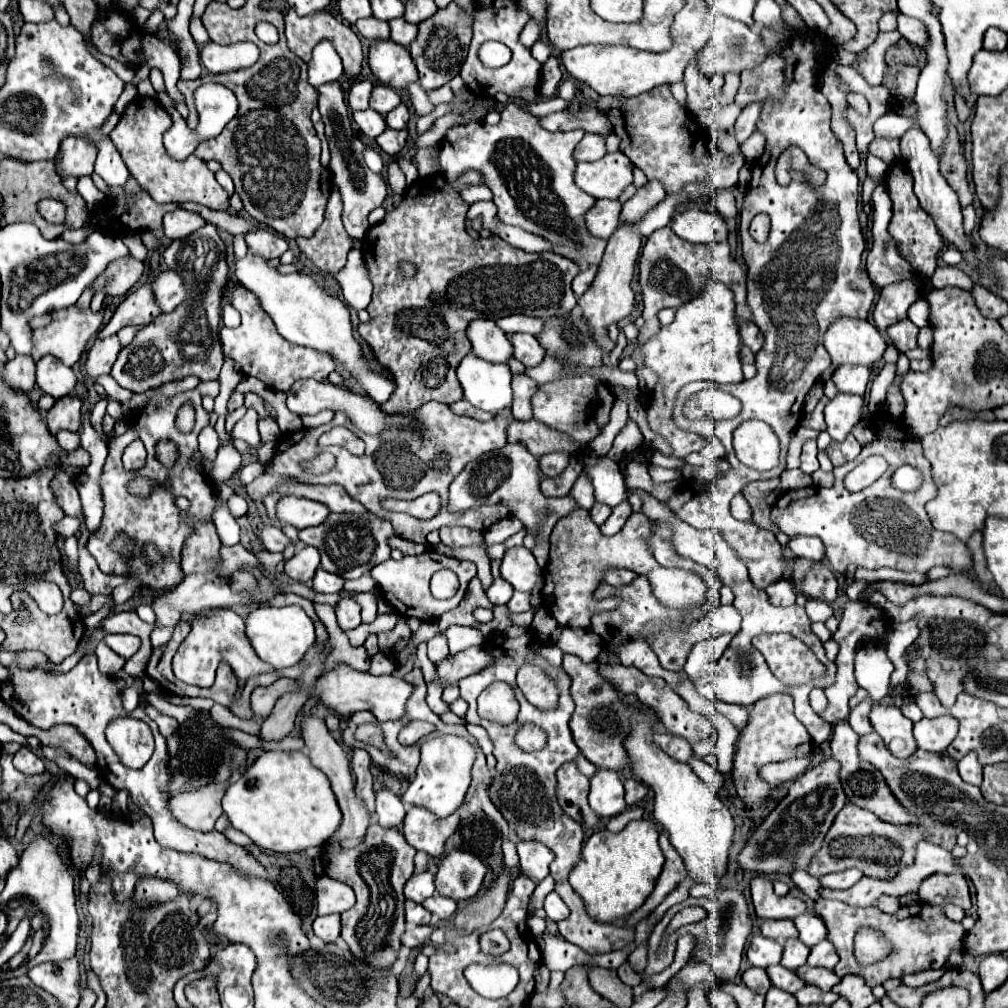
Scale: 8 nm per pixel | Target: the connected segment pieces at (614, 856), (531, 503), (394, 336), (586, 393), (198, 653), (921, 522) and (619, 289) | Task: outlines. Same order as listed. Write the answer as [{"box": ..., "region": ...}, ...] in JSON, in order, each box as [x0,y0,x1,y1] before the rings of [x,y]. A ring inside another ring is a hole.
[{"box":[570,820,664,924],"region":[[[636,820],[636,822],[630,822],[618,834],[614,834],[610,830],[598,830],[596,834],[592,834],[590,840],[582,848],[580,862],[570,872],[570,884],[572,884],[574,892],[582,898],[588,916],[592,916],[598,922],[606,922],[606,924],[626,922],[630,918],[630,914],[636,912],[646,902],[646,898],[652,894],[656,880],[662,872],[662,866],[664,866],[664,854],[658,846],[656,826],[648,820]]]},{"box":[448,444,580,568],"region":[[[506,444],[502,450],[494,450],[494,452],[488,452],[484,454],[482,458],[478,460],[472,460],[466,464],[466,468],[452,480],[450,484],[450,490],[448,490],[448,510],[452,512],[460,512],[460,510],[470,510],[470,508],[476,508],[476,506],[484,506],[484,504],[496,504],[496,502],[504,502],[504,506],[512,506],[512,512],[516,518],[522,520],[522,524],[526,528],[530,528],[535,532],[538,532],[541,545],[536,545],[532,553],[534,554],[536,561],[541,568],[545,568],[549,559],[549,536],[550,530],[554,528],[554,524],[562,518],[562,516],[568,516],[572,510],[580,508],[578,502],[570,496],[564,496],[561,498],[546,498],[540,492],[540,468],[538,468],[538,460],[526,450],[524,444]]]},{"box":[358,170,580,414],"region":[[[476,170],[462,174],[460,182],[448,182],[440,172],[418,178],[406,188],[398,208],[386,212],[384,222],[370,226],[362,240],[362,256],[374,284],[374,294],[372,302],[368,304],[370,322],[366,326],[360,324],[358,332],[374,350],[378,362],[394,376],[396,392],[386,404],[382,404],[388,414],[414,412],[430,400],[454,404],[464,398],[462,386],[456,378],[456,368],[470,352],[466,328],[472,320],[498,320],[510,314],[548,320],[556,318],[556,314],[568,314],[576,306],[572,280],[580,270],[574,262],[568,262],[568,258],[560,258],[560,254],[552,252],[524,252],[498,236],[478,240],[470,238],[465,226],[469,205],[462,200],[460,190],[476,184],[484,184],[484,178],[476,178]],[[400,260],[410,260],[416,264],[418,274],[414,278],[402,278],[398,274]]]},{"box":[532,374,614,450],"region":[[[590,374],[582,376],[564,376],[556,382],[548,382],[540,386],[540,392],[532,398],[532,410],[534,420],[548,424],[550,428],[556,428],[560,432],[566,432],[572,436],[572,440],[580,442],[584,450],[590,448],[590,442],[600,434],[600,430],[610,420],[610,410],[614,404],[612,390],[598,378]]]},{"box":[172,608,274,686],"region":[[[214,608],[214,610],[206,610],[194,616],[192,632],[180,644],[172,666],[174,666],[174,674],[178,680],[186,684],[194,684],[194,686],[212,686],[214,672],[220,660],[228,662],[240,680],[248,680],[264,672],[274,672],[272,666],[268,666],[256,656],[256,652],[252,650],[248,642],[248,636],[244,634],[244,620],[230,608]]]},{"box":[772,438,972,576],"region":[[[878,438],[862,448],[856,458],[862,462],[862,456],[880,454],[888,460],[888,472],[878,478],[872,486],[862,492],[848,492],[842,484],[844,476],[850,472],[850,464],[836,468],[836,484],[832,488],[798,488],[784,492],[778,502],[772,506],[772,520],[780,526],[788,536],[806,534],[816,536],[824,542],[826,556],[832,564],[834,572],[844,574],[850,564],[866,570],[878,568],[894,568],[902,572],[928,572],[934,566],[948,566],[956,574],[968,576],[972,568],[972,554],[964,542],[954,538],[952,534],[938,532],[932,528],[930,518],[924,510],[926,500],[936,496],[936,486],[930,476],[930,462],[922,454],[920,440],[886,440]],[[900,466],[914,466],[922,472],[922,486],[910,494],[896,490],[892,486],[892,474]]]},{"box":[578,224,642,352],"region":[[[620,224],[616,228],[616,232],[612,234],[612,238],[608,240],[604,260],[600,264],[600,270],[598,270],[592,286],[578,300],[578,306],[582,308],[582,316],[586,318],[588,326],[592,326],[592,334],[596,334],[596,342],[600,342],[600,348],[604,352],[612,352],[612,348],[614,348],[614,342],[608,338],[608,328],[612,324],[624,320],[626,316],[630,316],[634,310],[636,296],[630,288],[630,280],[634,276],[634,266],[638,260],[640,244],[642,244],[642,236],[640,236],[638,228]]]}]

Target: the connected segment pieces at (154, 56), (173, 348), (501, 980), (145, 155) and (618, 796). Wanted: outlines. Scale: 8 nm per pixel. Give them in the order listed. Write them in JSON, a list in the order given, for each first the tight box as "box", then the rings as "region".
[{"box":[131,34,184,102],"region":[[[146,34],[142,36],[142,52],[146,63],[136,71],[136,76],[131,83],[137,85],[141,80],[148,78],[150,69],[156,66],[164,74],[166,92],[170,94],[170,98],[176,102],[184,102],[184,96],[180,94],[180,90],[176,90],[176,82],[180,78],[180,58],[174,46],[162,42],[152,34]]]},{"box":[110,224,228,392],"region":[[[206,224],[188,238],[172,240],[162,252],[162,258],[170,270],[182,276],[188,300],[174,312],[160,314],[150,324],[142,326],[134,340],[118,354],[110,374],[122,388],[132,392],[146,392],[148,388],[182,380],[190,374],[196,374],[202,380],[216,380],[224,362],[220,346],[220,304],[228,284],[226,244],[220,240],[216,228]]]},{"box":[464,964,518,1000],"region":[[[470,964],[464,970],[464,976],[470,982],[470,986],[478,986],[478,992],[484,998],[492,1000],[508,996],[518,982],[518,970],[508,964],[494,964],[494,966]]]},{"box":[110,96,230,210],"region":[[[138,96],[128,104],[124,114],[120,116],[120,122],[110,132],[110,138],[122,154],[122,160],[128,166],[130,174],[138,180],[142,190],[146,190],[156,202],[196,202],[210,210],[230,210],[228,192],[216,182],[214,174],[206,168],[200,158],[190,156],[186,162],[176,162],[166,154],[162,136],[168,126],[172,126],[172,118],[164,110],[164,106],[156,98]]]},{"box":[590,768,626,820],"region":[[[598,768],[596,774],[590,776],[590,806],[604,820],[620,814],[626,808],[624,786],[618,772]]]}]

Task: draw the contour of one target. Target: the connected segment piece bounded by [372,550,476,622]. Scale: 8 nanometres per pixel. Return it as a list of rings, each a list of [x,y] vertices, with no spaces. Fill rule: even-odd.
[[[426,550],[424,554],[418,554],[418,556],[404,556],[400,562],[396,560],[386,560],[378,566],[372,568],[372,578],[378,582],[384,598],[398,610],[400,616],[414,616],[422,622],[434,622],[440,614],[456,608],[460,604],[460,600],[464,598],[464,592],[468,588],[468,582],[476,576],[476,564],[470,562],[470,560],[458,560],[458,558],[446,558],[446,556],[440,556],[436,554],[434,550]],[[442,568],[448,568],[452,570],[454,574],[458,574],[460,578],[460,590],[456,592],[454,598],[450,600],[436,600],[432,594],[430,594],[430,578],[434,572],[442,570]]]

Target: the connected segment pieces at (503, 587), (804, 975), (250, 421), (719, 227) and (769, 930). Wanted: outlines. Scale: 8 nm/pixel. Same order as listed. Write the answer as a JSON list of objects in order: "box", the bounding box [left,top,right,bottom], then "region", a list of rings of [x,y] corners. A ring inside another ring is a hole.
[{"box":[486,578,514,606],"region":[[[496,578],[496,580],[492,582],[492,586],[488,588],[486,594],[488,594],[488,598],[490,598],[492,604],[500,606],[500,604],[506,604],[506,602],[512,598],[512,592],[514,592],[512,584],[508,584],[504,578]]]},{"box":[796,964,840,990],"region":[[[808,964],[800,966],[800,968],[796,970],[796,974],[800,974],[800,978],[802,978],[806,984],[818,986],[820,990],[832,990],[832,986],[840,982],[840,978],[836,976],[836,972],[834,972],[834,970],[812,968],[812,966],[808,966]]]},{"box":[232,408,260,446],"region":[[[248,408],[248,412],[244,414],[244,418],[236,424],[234,432],[232,432],[234,438],[242,438],[246,440],[250,446],[258,446],[260,444],[260,434],[258,434],[258,414],[256,410]]]},{"box":[670,208,728,244],"region":[[[688,208],[672,220],[670,228],[676,236],[692,244],[716,244],[728,240],[728,226],[720,214]]]},{"box":[760,920,798,942],"region":[[[764,920],[760,926],[762,936],[784,942],[788,938],[798,938],[798,930],[792,920]]]}]

